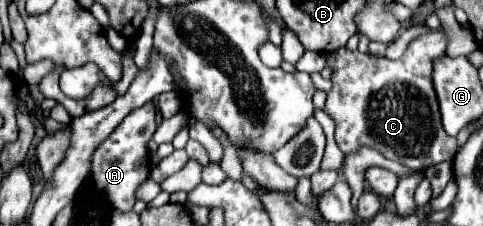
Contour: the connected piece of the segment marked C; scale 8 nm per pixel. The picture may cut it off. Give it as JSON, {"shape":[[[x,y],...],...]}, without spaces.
{"shape":[[[438,29],[434,33],[414,39],[408,51],[396,61],[390,61],[386,57],[376,57],[370,53],[350,51],[346,47],[326,55],[326,67],[330,67],[332,71],[332,77],[330,77],[332,89],[326,93],[324,111],[334,119],[336,143],[346,155],[356,153],[360,147],[372,147],[378,153],[382,153],[386,159],[398,161],[400,165],[410,169],[426,169],[434,163],[452,161],[456,153],[456,137],[446,135],[446,131],[442,129],[440,115],[438,115],[438,99],[430,83],[432,61],[438,55],[446,53],[446,45],[448,45],[446,33]]]}

